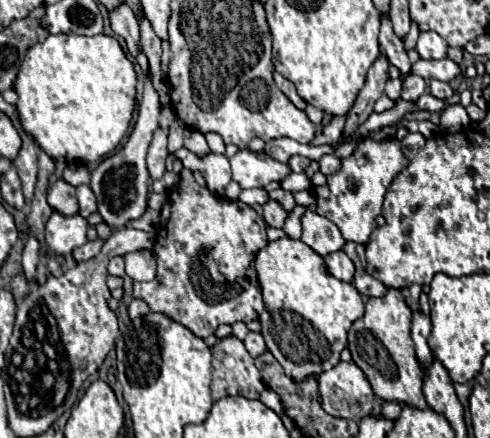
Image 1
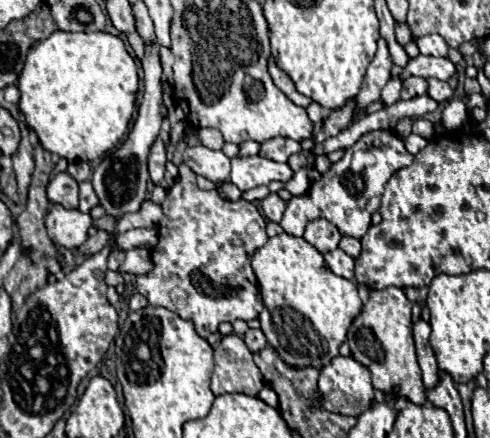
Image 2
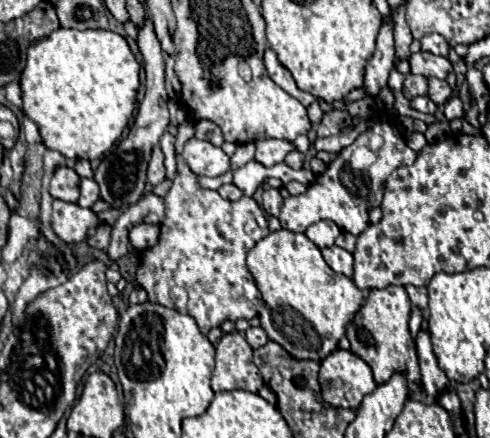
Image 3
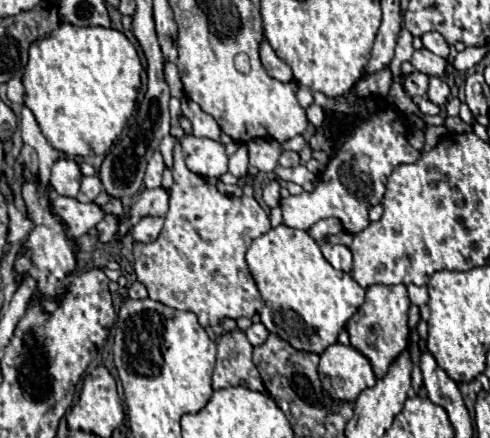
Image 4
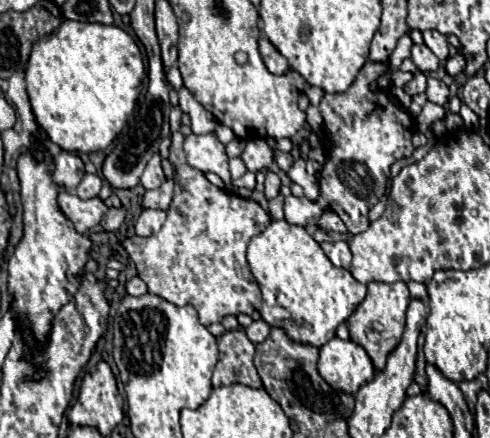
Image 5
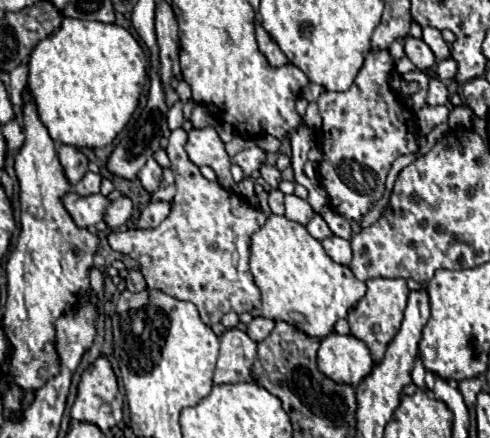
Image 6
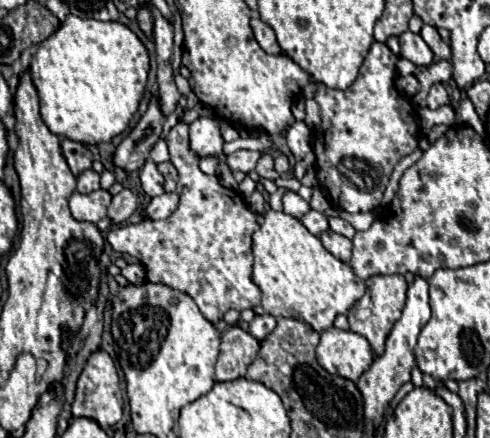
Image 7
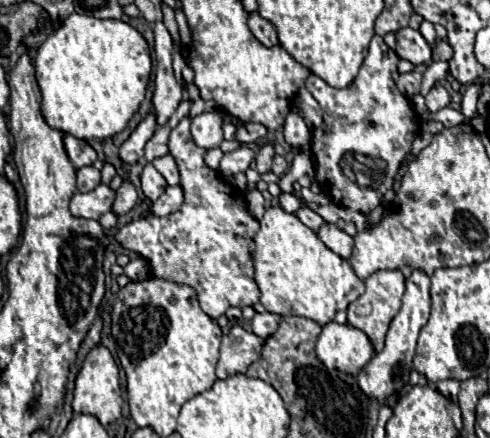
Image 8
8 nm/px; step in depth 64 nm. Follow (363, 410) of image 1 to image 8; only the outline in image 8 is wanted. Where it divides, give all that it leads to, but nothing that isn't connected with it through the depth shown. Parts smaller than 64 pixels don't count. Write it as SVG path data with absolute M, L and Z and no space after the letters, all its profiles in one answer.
M338 322L324 324L316 344L316 354L328 370L348 372L352 376L372 358L372 352L374 348L362 330Z

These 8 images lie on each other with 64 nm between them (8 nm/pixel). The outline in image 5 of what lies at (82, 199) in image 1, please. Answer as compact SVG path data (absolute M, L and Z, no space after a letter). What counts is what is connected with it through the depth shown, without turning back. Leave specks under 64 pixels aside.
M86 174L86 176L82 178L82 182L78 184L78 188L76 188L76 196L84 198L84 200L86 200L86 198L94 198L94 196L98 196L100 188L102 188L100 176L96 176L96 174Z

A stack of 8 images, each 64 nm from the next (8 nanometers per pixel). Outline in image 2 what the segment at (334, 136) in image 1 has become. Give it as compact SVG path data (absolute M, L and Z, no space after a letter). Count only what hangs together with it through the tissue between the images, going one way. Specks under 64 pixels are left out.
M350 98L352 102L346 102L346 106L338 108L338 110L332 110L328 114L328 118L324 120L324 126L322 130L316 134L315 138L306 139L301 142L303 149L311 150L316 144L330 138L330 136L336 136L340 130L348 128L350 122L352 122L352 116L354 116L354 106L356 106L356 98Z

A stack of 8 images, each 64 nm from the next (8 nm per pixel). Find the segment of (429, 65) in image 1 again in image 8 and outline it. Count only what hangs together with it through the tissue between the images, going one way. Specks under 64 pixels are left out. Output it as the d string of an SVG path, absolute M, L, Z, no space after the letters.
M400 28L396 32L396 54L414 66L428 64L432 60L432 48L424 36L414 28Z

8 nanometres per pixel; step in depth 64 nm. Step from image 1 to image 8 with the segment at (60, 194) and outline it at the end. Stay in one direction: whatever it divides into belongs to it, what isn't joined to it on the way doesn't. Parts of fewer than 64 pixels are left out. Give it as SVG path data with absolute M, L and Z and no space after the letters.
M64 134L64 144L66 144L66 152L68 152L68 158L74 164L74 168L90 166L96 160L96 152L86 140L74 138L72 134Z

